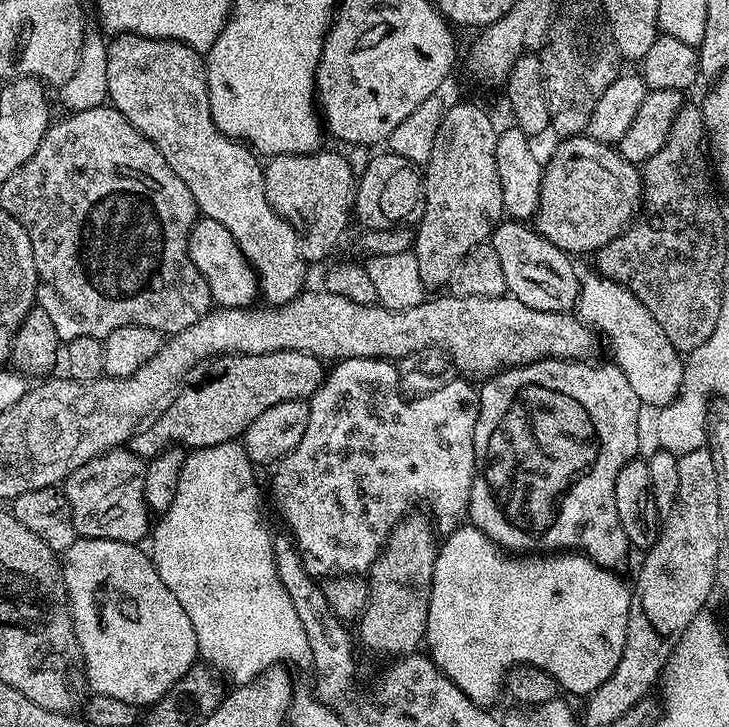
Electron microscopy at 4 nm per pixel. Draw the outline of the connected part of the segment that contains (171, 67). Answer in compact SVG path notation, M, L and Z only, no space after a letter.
M120 34L107 45L106 82L107 99L128 119L143 136L166 158L166 166L186 182L186 190L194 198L201 217L218 222L230 230L234 242L248 259L256 273L263 303L268 306L289 304L295 296L305 291L304 267L306 261L302 241L290 222L286 222L270 206L266 198L264 169L257 153L239 140L231 140L218 126L210 114L208 93L208 70L201 53L177 40L147 40L144 36Z

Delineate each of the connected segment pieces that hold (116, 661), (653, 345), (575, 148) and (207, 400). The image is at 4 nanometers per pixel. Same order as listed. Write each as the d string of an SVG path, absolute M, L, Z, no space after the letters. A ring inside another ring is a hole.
M78 538L63 553L62 571L76 631L76 646L91 691L132 705L151 706L197 663L198 638L186 610L182 610L178 598L166 590L166 582L162 582L158 570L152 565L151 555L139 550L137 545L124 541Z
M591 271L580 276L580 296L576 300L575 315L580 317L582 323L595 329L601 337L604 335L608 339L608 348L612 351L613 356L611 359L616 367L622 370L622 374L626 374L626 382L630 382L634 394L638 394L641 405L648 407L649 404L652 410L665 408L671 400L680 395L680 389L684 386L686 364L681 353L676 351L670 338L666 338L662 326L658 326L658 322L654 322L650 310L646 310L646 306L642 306L642 302L638 302L638 298L629 288L623 288L617 280L609 280L601 276L599 271Z
M587 134L561 139L558 144L560 145L553 150L552 157L546 160L542 168L544 177L540 183L540 198L534 213L535 231L566 253L595 254L602 246L621 236L625 228L633 223L632 215L636 208L638 212L641 207L644 194L641 169L622 158L613 145L593 140Z
M309 352L209 358L192 369L183 387L167 401L168 409L161 411L149 428L141 427L133 435L130 448L141 458L151 458L173 445L195 450L239 441L262 410L278 406L278 402L311 398L320 389L325 375L320 357Z

